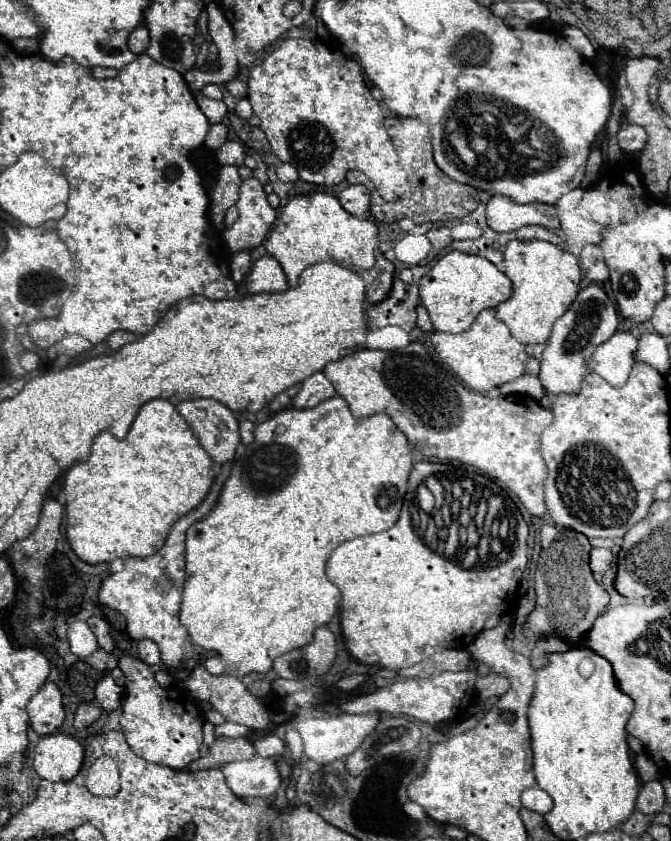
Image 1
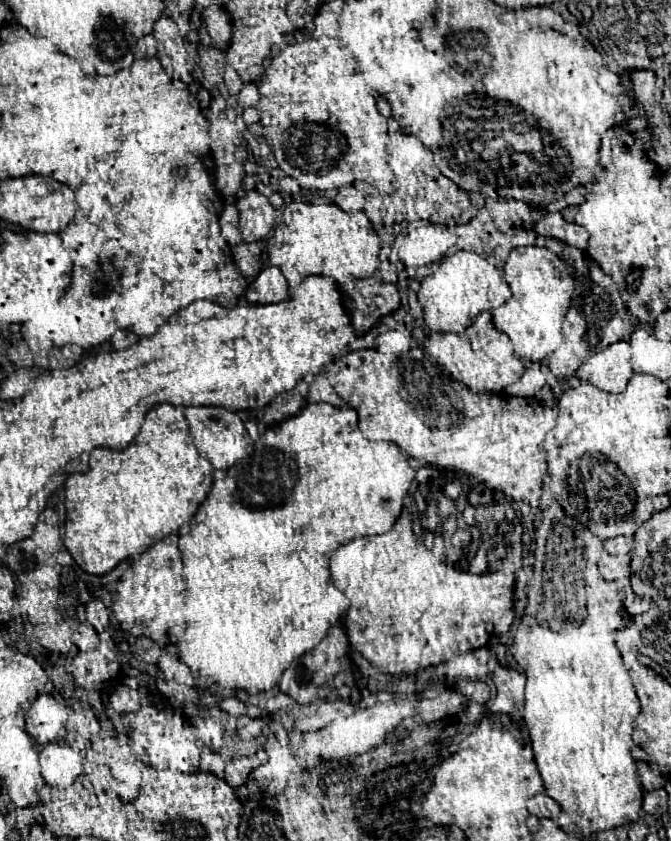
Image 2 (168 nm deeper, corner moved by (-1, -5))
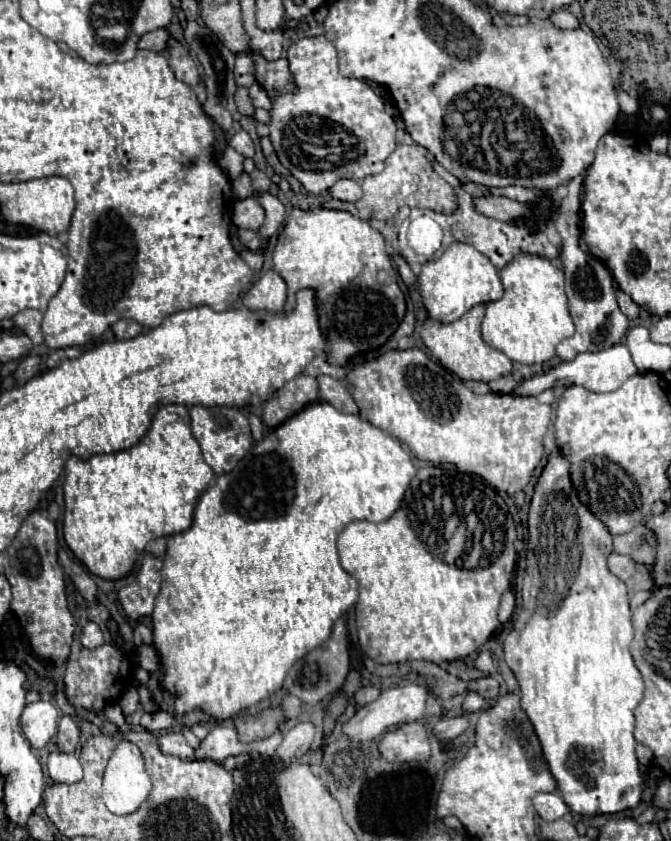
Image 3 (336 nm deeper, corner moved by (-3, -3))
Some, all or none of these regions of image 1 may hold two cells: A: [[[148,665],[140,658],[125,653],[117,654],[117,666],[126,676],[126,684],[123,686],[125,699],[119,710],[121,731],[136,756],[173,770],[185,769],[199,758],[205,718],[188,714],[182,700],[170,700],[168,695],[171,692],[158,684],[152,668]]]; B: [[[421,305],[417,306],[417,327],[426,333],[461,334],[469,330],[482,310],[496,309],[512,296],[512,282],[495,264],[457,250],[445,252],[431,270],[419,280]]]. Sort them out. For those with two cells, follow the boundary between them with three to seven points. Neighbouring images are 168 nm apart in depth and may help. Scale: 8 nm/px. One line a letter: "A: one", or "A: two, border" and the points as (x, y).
A: one
B: two, border (420, 305), (427, 311), (435, 330)

